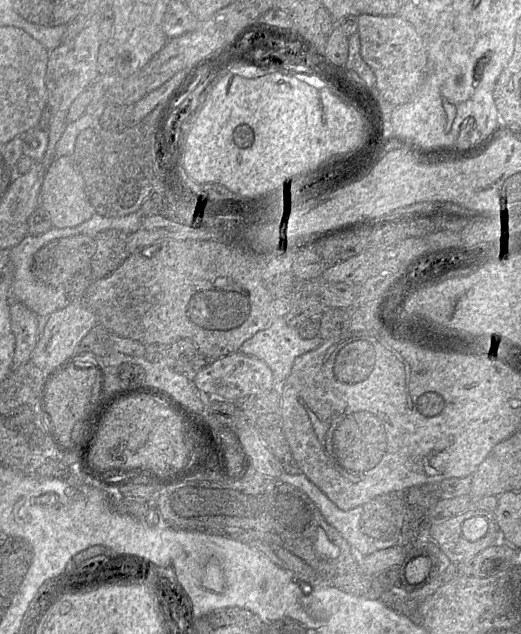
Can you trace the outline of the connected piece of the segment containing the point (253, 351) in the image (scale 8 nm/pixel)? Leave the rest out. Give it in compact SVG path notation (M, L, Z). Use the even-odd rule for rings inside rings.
M278 317L269 328L257 332L253 337L244 342L239 352L263 360L273 373L276 387L281 386L287 380L294 361L298 356L318 348L323 342L324 339L319 336L312 339L302 338L297 327L289 326L284 317Z

